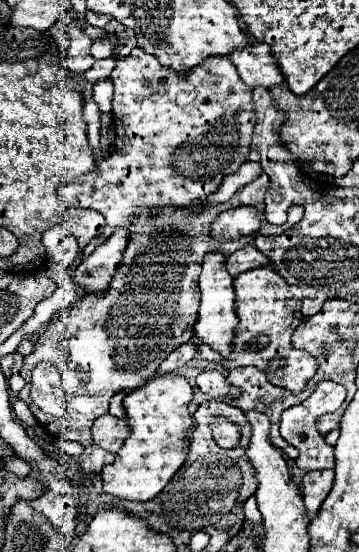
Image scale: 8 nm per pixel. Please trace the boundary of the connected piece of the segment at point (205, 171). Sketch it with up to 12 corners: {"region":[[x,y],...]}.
{"region":[[229,58],[117,60],[113,152],[59,190],[105,232],[203,202],[247,162]]}

